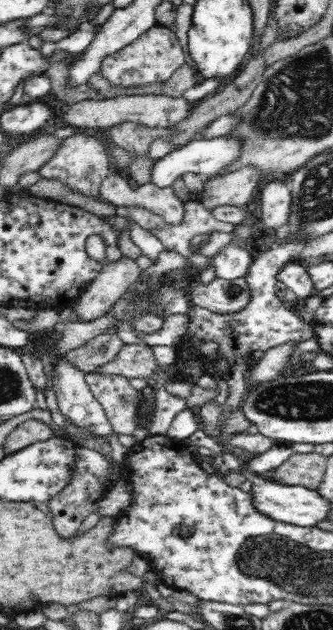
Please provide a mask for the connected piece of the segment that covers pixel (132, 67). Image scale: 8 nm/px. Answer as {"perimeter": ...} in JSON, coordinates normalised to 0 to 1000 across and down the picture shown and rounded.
{"perimeter":[[[468,40],[441,46],[441,51],[399,70],[321,89],[303,102],[297,116],[330,137],[345,140],[417,140],[417,137],[459,137],[502,130],[526,113],[556,102],[556,79],[538,60],[511,46]]]}

